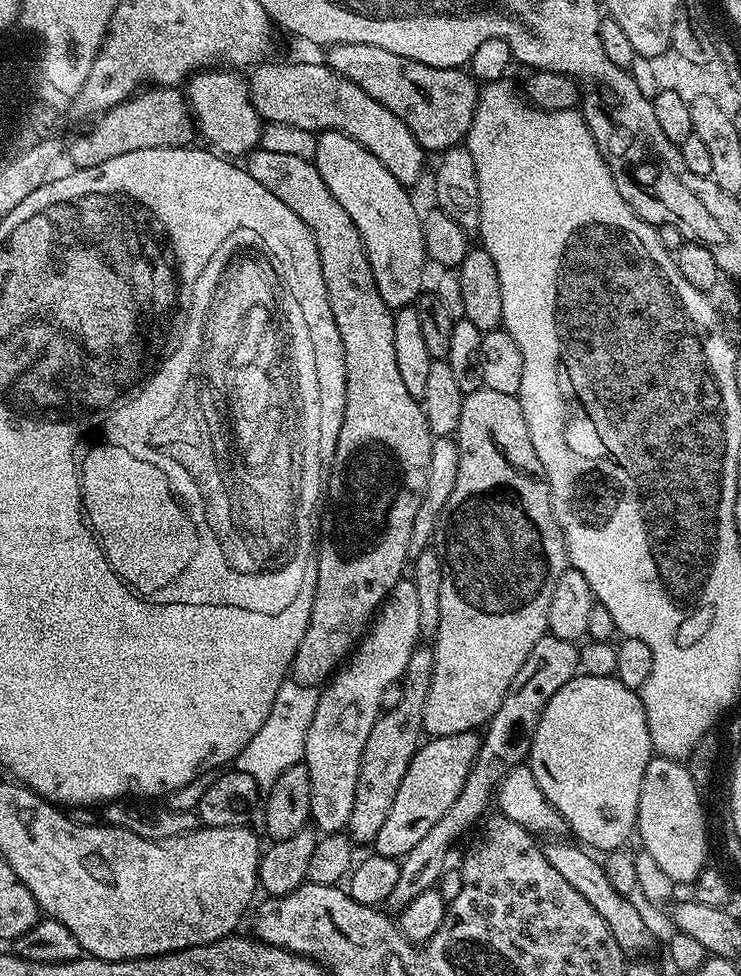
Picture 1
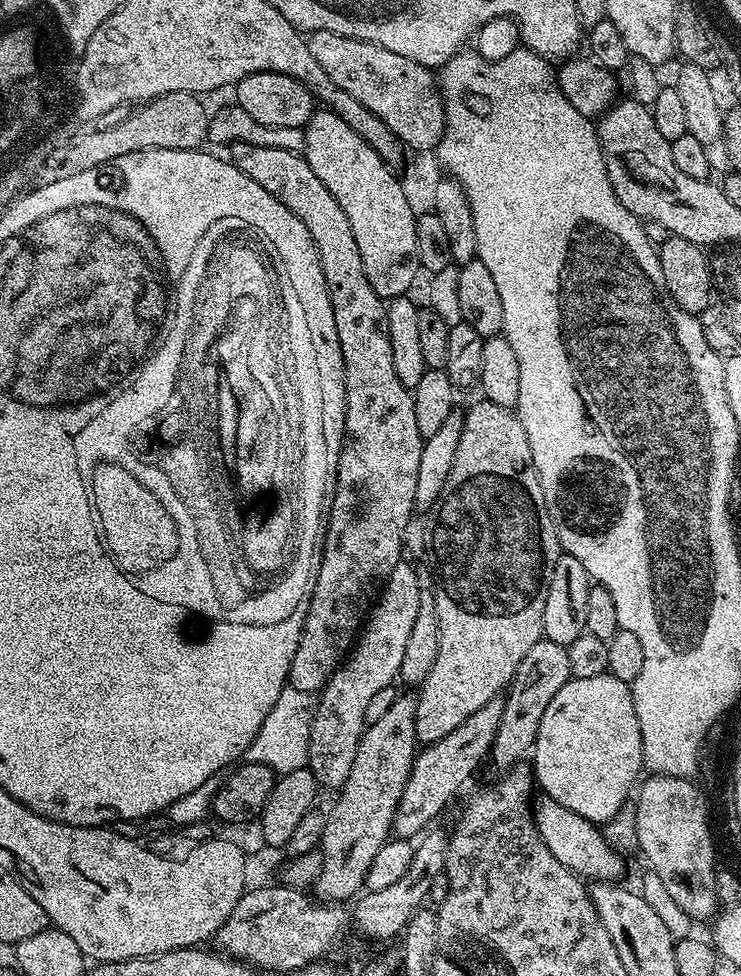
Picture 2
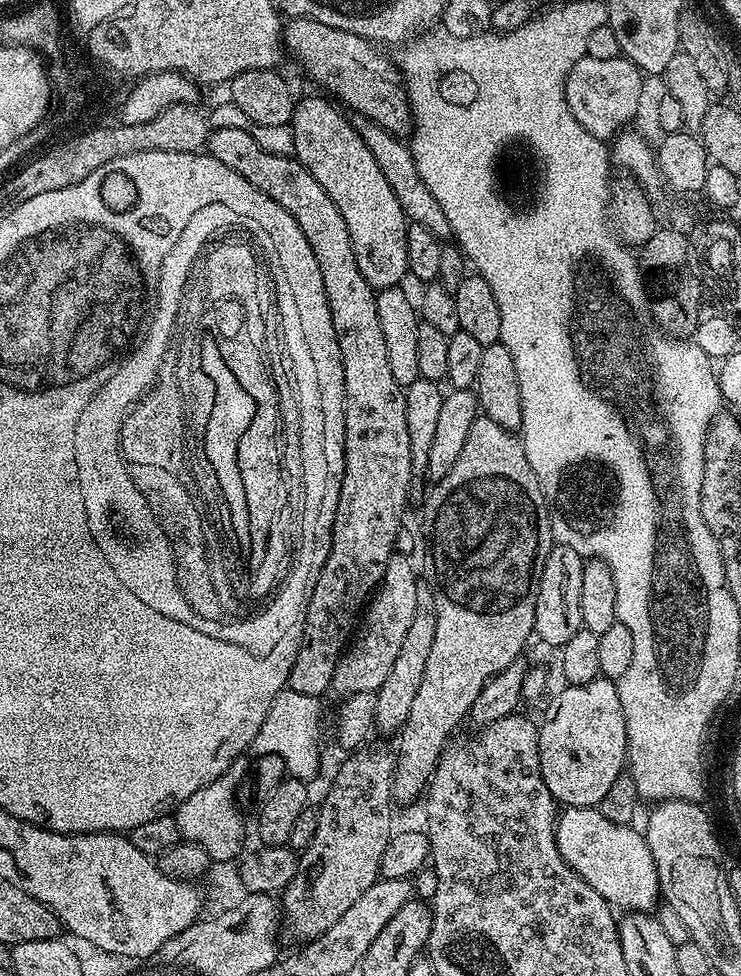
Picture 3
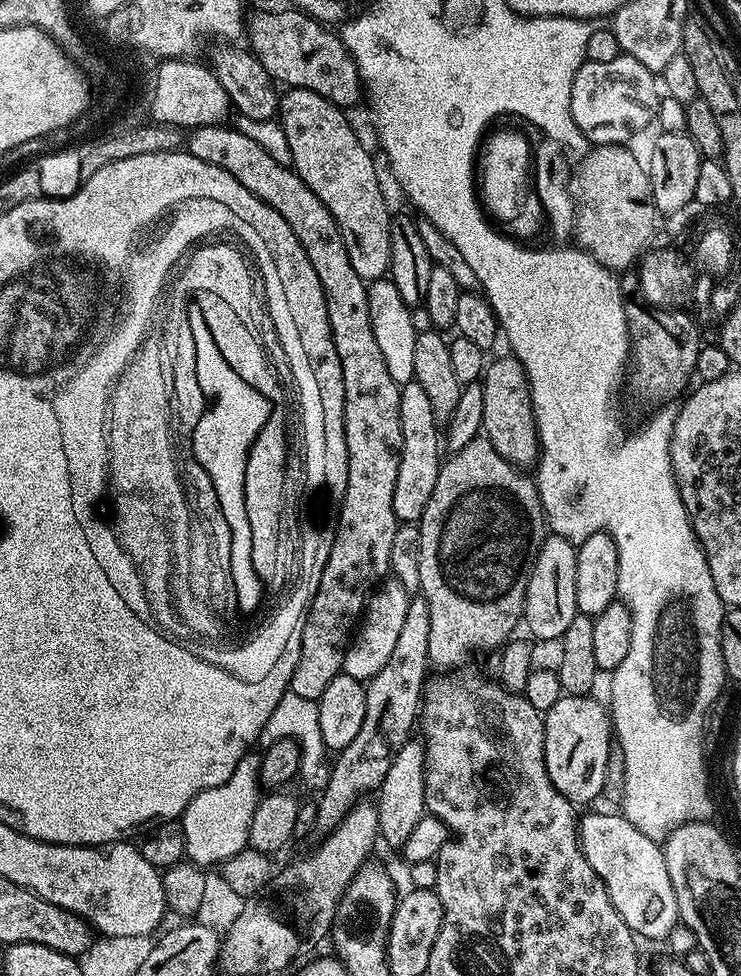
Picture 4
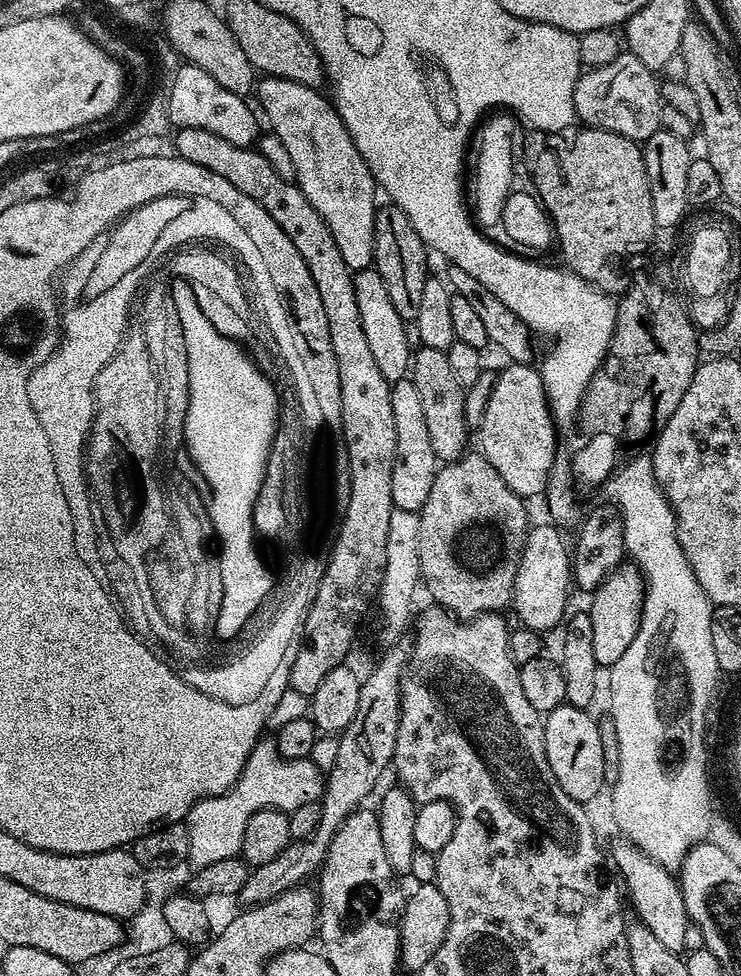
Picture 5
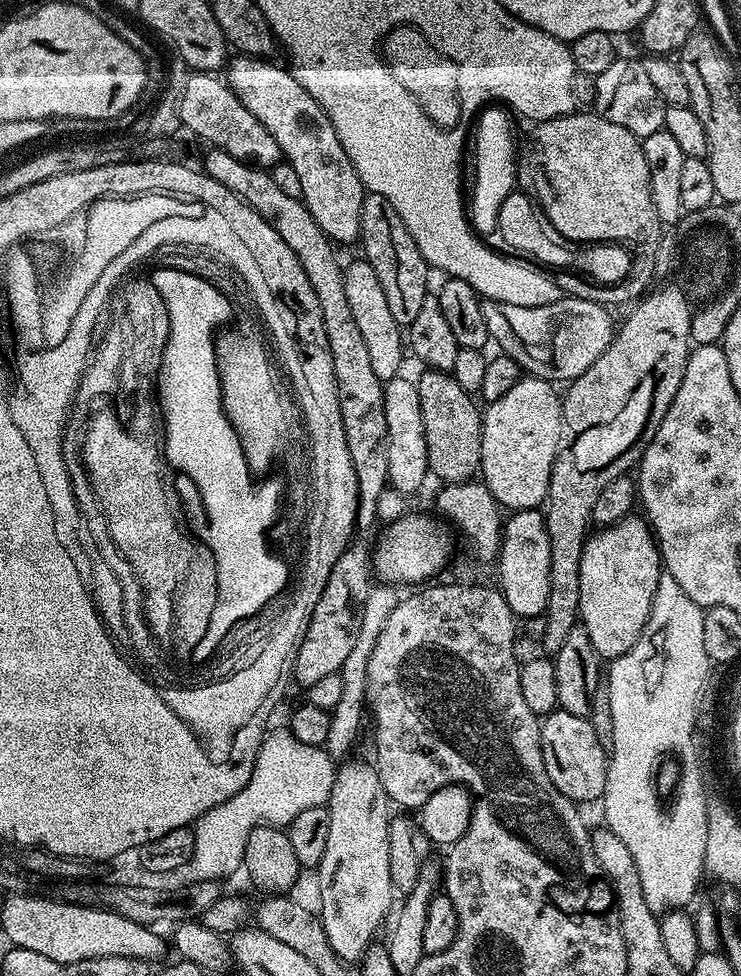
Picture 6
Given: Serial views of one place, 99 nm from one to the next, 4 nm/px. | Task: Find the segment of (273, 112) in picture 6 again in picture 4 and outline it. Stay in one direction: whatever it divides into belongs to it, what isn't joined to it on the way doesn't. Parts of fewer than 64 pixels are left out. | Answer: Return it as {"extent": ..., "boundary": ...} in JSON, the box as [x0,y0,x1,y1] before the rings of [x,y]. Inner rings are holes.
{"extent":[278,88,392,282],"boundary":[[[288,88],[281,95],[278,121],[293,154],[291,167],[318,194],[322,206],[334,214],[350,254],[350,266],[365,282],[381,279],[390,268],[390,226],[392,216],[380,189],[376,164],[347,120],[345,109],[331,104],[322,94],[305,88]]]}

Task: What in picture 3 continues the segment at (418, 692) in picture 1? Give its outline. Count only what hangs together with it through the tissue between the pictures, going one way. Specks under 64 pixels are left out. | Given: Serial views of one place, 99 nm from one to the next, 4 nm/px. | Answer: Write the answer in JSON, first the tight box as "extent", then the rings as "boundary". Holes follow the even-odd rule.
{"extent":[282,746,396,942],"boundary":[[[364,746],[353,751],[349,755],[352,757],[337,770],[324,801],[318,804],[318,830],[308,847],[299,853],[300,869],[296,877],[284,887],[282,920],[287,931],[289,928],[300,942],[316,940],[330,930],[330,926],[334,926],[334,922],[338,922],[338,918],[342,918],[342,914],[346,914],[346,910],[350,910],[350,906],[354,906],[354,902],[358,902],[380,876],[382,850],[386,850],[386,842],[394,834],[392,783],[396,777],[396,761],[389,749],[387,752],[384,748],[372,747]]]}

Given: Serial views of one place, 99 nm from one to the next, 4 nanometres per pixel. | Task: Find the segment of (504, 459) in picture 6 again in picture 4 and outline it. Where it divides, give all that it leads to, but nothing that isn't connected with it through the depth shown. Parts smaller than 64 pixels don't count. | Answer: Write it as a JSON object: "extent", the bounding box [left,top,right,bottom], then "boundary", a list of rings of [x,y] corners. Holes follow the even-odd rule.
{"extent":[482,354,540,466],"boundary":[[[511,354],[500,356],[489,363],[482,377],[483,435],[511,464],[529,466],[537,463],[540,454],[540,439],[536,433],[536,419],[530,398],[528,376],[519,360]]]}

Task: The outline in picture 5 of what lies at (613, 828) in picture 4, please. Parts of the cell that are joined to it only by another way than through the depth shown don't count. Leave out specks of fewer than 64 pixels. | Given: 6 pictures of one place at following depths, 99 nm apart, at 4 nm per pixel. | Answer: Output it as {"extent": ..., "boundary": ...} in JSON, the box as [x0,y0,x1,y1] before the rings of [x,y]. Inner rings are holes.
{"extent":[610,842,690,953],"boundary":[[[619,842],[612,848],[612,856],[610,852],[610,864],[611,867],[617,868],[620,871],[619,879],[625,880],[628,883],[628,892],[626,888],[626,896],[630,901],[630,908],[634,913],[635,919],[640,920],[646,926],[646,930],[652,931],[654,935],[658,937],[658,942],[662,942],[662,946],[666,946],[666,950],[671,952],[683,953],[685,949],[689,947],[688,944],[688,928],[690,932],[690,921],[688,918],[688,911],[686,910],[686,902],[682,898],[680,893],[680,886],[677,877],[673,875],[667,868],[663,868],[661,864],[655,864],[649,856],[644,853],[641,848],[637,848],[635,844],[629,844],[627,842]]]}

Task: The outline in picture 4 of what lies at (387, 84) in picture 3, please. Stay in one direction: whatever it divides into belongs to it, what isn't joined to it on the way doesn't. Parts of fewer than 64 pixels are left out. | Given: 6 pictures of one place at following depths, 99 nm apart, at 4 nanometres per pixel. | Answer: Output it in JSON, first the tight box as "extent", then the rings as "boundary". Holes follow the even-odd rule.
{"extent":[246,6,361,110],"boundary":[[[291,6],[285,8],[285,12],[260,12],[253,20],[251,17],[247,21],[246,44],[252,55],[258,58],[258,62],[262,62],[262,66],[266,66],[266,70],[272,75],[272,79],[281,85],[288,88],[314,90],[314,94],[322,94],[322,98],[326,98],[331,104],[336,104],[345,110],[351,110],[359,100],[361,103],[360,72],[356,68],[354,58],[340,41],[339,35],[306,12],[299,11]]]}

